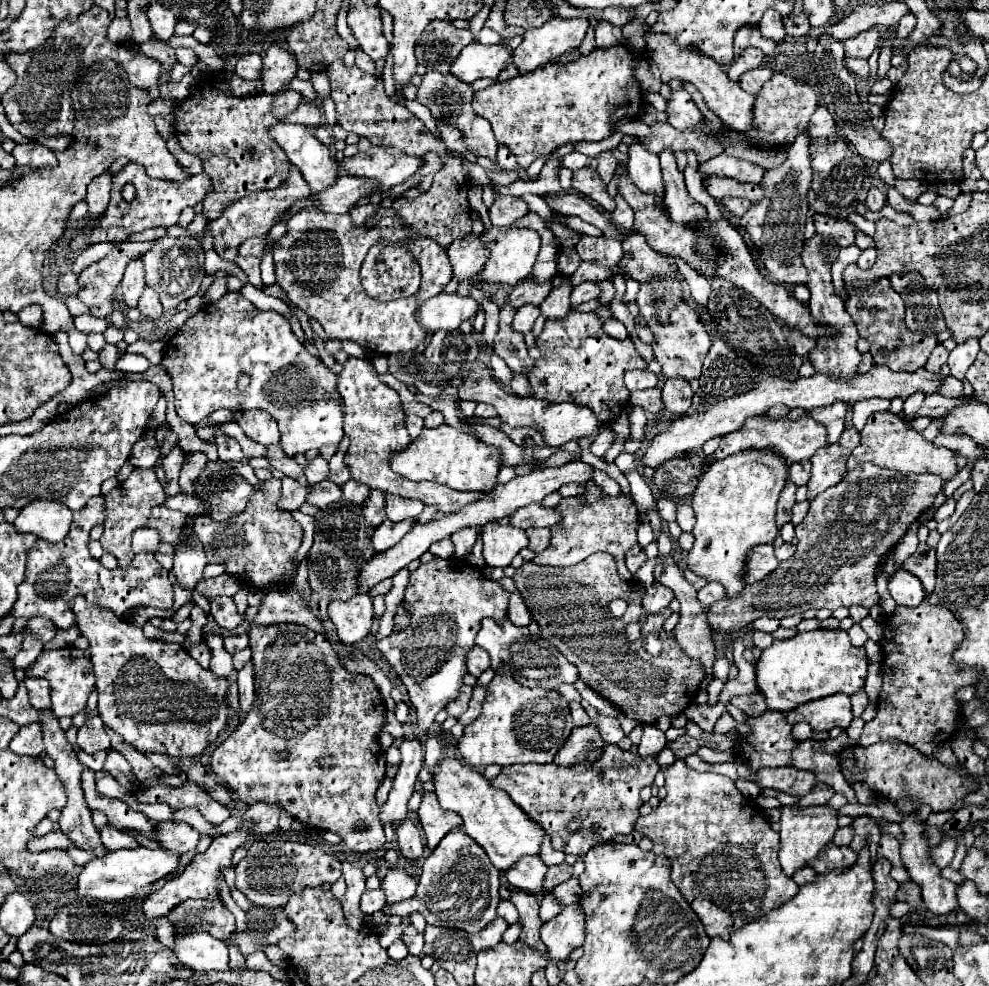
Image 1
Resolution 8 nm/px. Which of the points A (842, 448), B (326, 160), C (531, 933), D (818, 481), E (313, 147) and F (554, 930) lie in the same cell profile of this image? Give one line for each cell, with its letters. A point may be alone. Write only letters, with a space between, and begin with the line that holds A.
A D
B E
C
F

